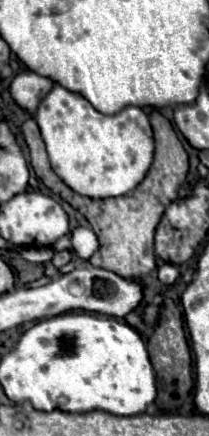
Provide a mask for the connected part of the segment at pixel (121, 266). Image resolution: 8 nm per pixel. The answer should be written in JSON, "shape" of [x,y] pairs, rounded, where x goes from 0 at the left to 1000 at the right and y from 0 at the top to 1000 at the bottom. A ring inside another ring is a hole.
{"shape":[[[746,250],[718,259],[718,282],[727,282],[737,323],[746,323],[737,374],[727,374],[718,392],[699,397],[689,415],[641,433],[632,456],[612,456],[612,461],[593,461],[593,452],[440,461],[431,452],[354,443],[258,397],[258,388],[239,378],[239,365],[230,365],[230,351],[220,351],[220,337],[211,337],[211,323],[191,314],[191,296],[182,296],[172,273],[144,268],[105,287],[115,319],[124,319],[124,333],[144,342],[144,369],[153,369],[153,383],[172,392],[182,411],[201,411],[201,420],[230,433],[249,433],[249,443],[287,447],[354,479],[373,479],[421,502],[421,511],[440,516],[459,544],[478,553],[478,571],[431,589],[431,603],[459,608],[459,612],[498,612],[517,622],[545,622],[584,635],[651,640],[651,644],[679,644],[689,631],[746,612],[746,599],[737,599],[737,530],[746,530],[746,516],[756,516],[785,479],[852,452],[852,429],[890,411],[890,397],[900,397],[900,351],[880,346],[823,282],[785,264],[766,264]],[[536,461],[555,461],[555,484],[536,475]]]}

